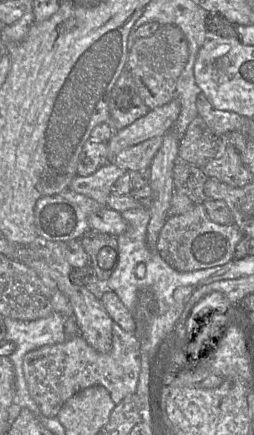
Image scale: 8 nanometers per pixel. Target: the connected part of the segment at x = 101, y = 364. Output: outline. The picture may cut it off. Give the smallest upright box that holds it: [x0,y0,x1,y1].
[23,322,141,417]

